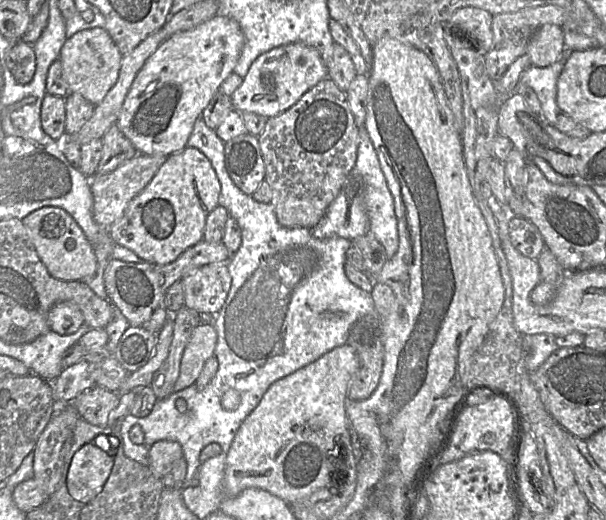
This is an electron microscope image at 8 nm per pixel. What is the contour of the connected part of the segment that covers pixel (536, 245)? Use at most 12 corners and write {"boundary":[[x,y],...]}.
{"boundary":[[510,216],[509,237],[524,256],[537,259],[545,248],[538,228]]}

